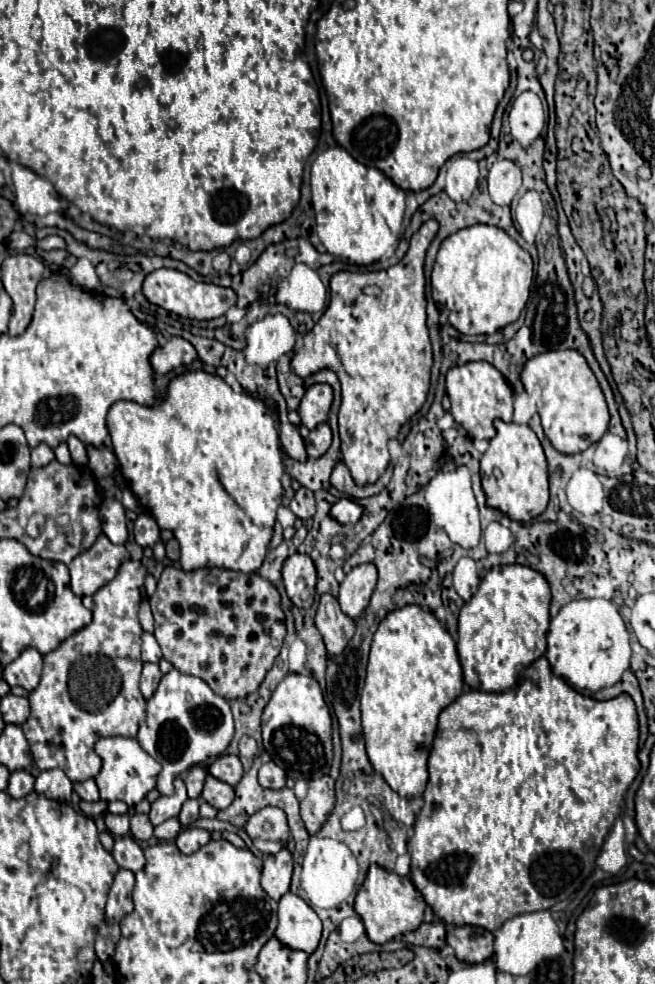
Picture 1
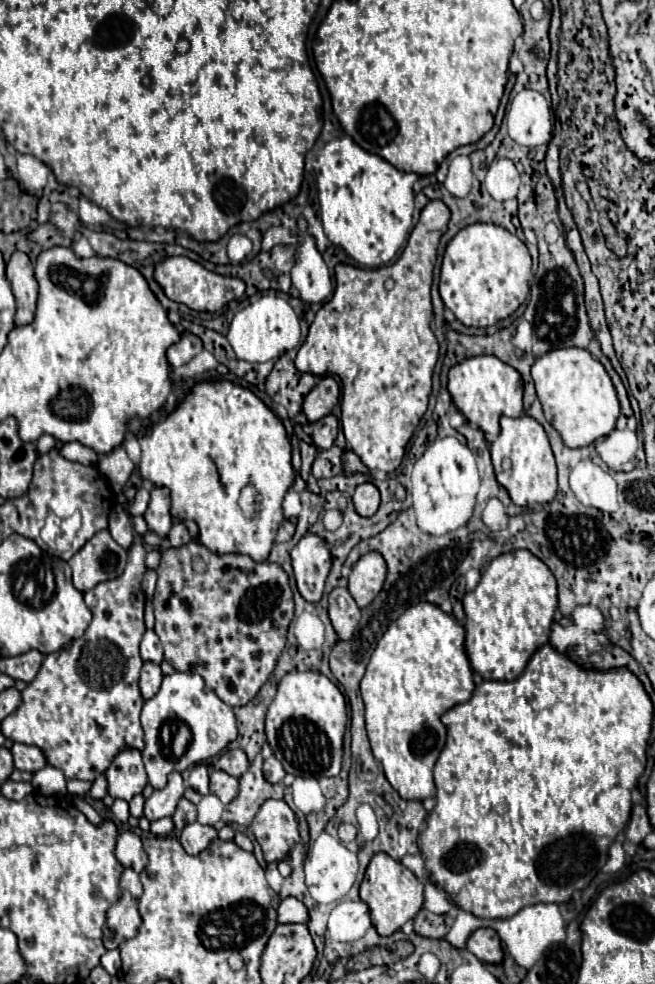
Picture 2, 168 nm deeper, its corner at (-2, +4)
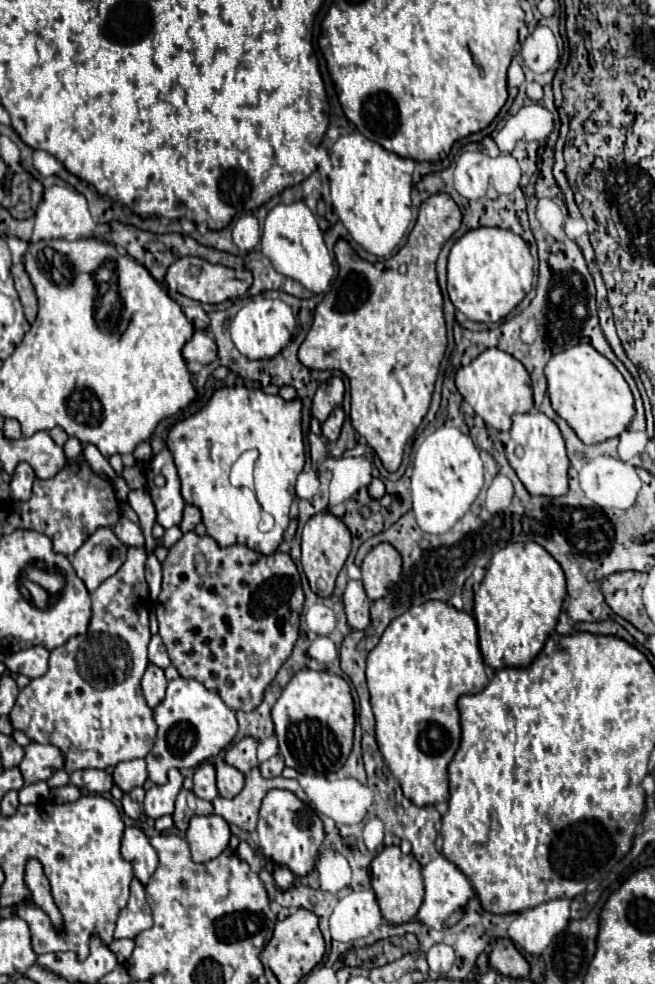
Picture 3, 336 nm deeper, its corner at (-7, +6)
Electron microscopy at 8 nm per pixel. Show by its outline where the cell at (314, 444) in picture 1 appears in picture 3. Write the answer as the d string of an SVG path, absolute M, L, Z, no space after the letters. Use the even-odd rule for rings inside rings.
M337 407L337 409L333 409L333 413L329 415L329 419L321 425L323 437L325 437L329 443L337 441L339 431L341 431L341 425L343 425L343 419L345 419L345 413L343 413L341 407Z

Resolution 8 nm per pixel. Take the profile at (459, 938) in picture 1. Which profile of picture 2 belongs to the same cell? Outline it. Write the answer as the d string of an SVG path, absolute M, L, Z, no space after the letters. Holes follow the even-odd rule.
M492 927L476 929L466 941L466 949L472 951L484 963L500 963L502 961L502 945L500 945L498 933Z

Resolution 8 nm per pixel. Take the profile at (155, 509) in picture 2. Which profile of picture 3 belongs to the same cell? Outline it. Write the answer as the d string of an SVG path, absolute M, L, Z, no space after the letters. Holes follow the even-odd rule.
M163 447L157 455L153 455L143 471L149 495L157 509L157 523L165 529L179 525L185 501L179 491L181 483L169 449Z

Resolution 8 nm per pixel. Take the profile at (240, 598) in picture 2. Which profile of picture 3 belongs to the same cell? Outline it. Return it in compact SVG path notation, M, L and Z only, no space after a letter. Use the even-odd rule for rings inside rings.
M189 531L169 549L167 559L163 561L163 583L161 583L161 593L157 599L155 613L157 613L157 621L159 621L159 635L169 651L171 665L179 671L179 675L185 679L197 679L203 685L207 685L207 689L217 691L219 697L225 701L225 705L235 711L253 711L263 701L263 693L265 693L267 685L275 679L279 667L287 661L287 657L293 651L293 645L299 637L299 617L303 611L303 601L305 601L305 595L301 589L301 577L299 577L299 571L297 571L293 559L287 553L275 551L273 555L263 555L263 553L257 553L257 551L245 547L245 545L219 547L213 537L209 537L209 535L199 537L197 533Z

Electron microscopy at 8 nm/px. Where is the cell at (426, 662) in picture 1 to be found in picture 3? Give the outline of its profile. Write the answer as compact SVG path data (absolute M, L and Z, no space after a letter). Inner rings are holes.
M427 601L399 615L385 629L377 647L367 657L367 685L375 713L375 737L389 771L400 784L404 796L417 807L449 801L447 765L459 749L461 725L457 699L465 693L479 693L489 683L483 655L479 651L477 623L473 615L457 611L443 601Z

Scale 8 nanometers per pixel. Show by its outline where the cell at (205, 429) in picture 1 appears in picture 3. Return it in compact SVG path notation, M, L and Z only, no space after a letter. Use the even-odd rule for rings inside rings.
M223 387L213 393L199 413L177 423L169 431L167 449L171 449L181 477L181 495L187 503L201 509L207 535L211 535L219 545L227 547L239 543L263 555L277 551L289 525L291 495L287 495L287 499L279 499L279 505L285 507L285 523L277 523L269 533L261 533L257 525L263 509L255 493L247 487L233 487L229 483L229 471L237 457L241 457L247 449L257 449L263 459L263 471L267 467L267 475L293 475L295 479L305 465L301 409L303 403L299 397L285 401L281 395L267 395L261 389Z

